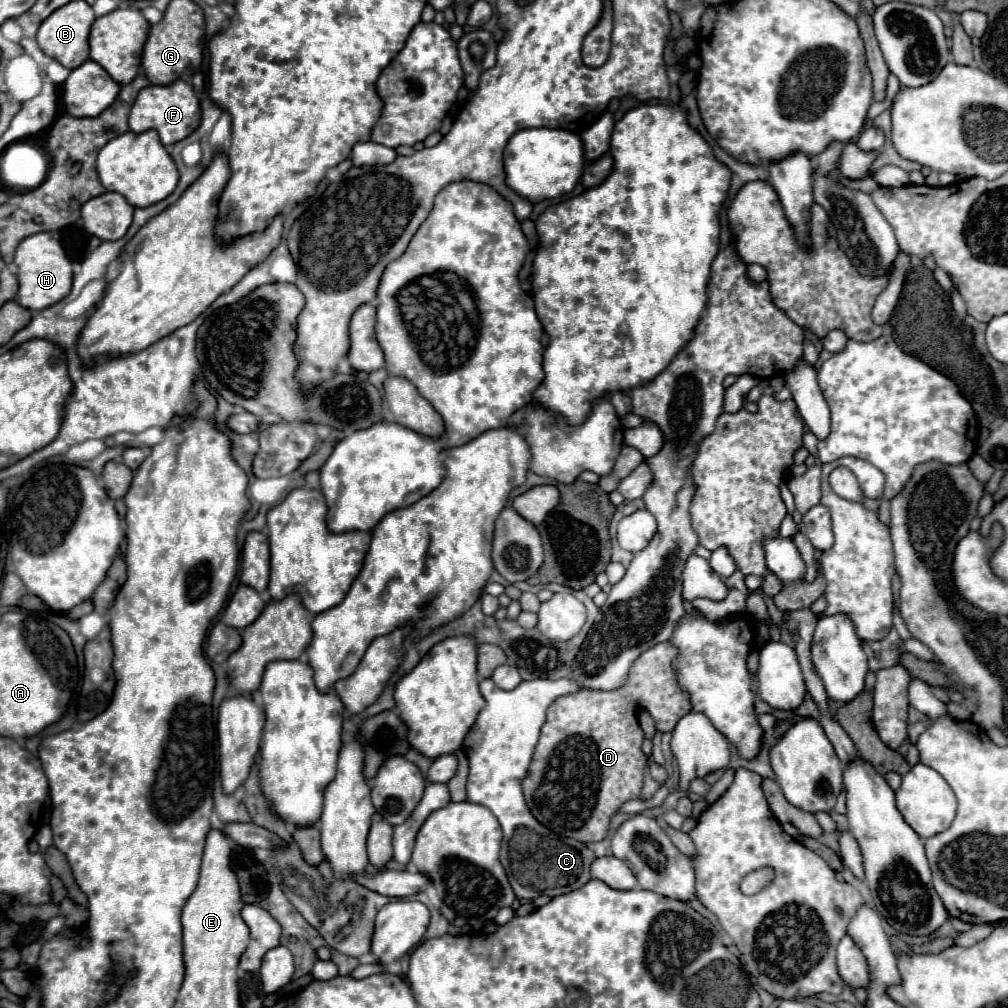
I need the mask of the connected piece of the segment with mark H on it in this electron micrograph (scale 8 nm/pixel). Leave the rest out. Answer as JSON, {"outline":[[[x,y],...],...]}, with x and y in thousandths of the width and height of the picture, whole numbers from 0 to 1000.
{"outline":[[[38,230],[28,236],[24,236],[16,248],[14,262],[18,264],[18,302],[22,302],[28,308],[44,308],[56,300],[60,300],[63,294],[67,294],[71,286],[71,262],[58,238],[56,230]]]}

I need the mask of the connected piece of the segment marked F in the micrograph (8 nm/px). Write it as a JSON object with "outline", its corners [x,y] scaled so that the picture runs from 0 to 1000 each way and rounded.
{"outline":[[[177,77],[167,85],[145,85],[137,91],[135,101],[129,109],[129,129],[131,131],[143,131],[143,129],[155,129],[159,133],[159,139],[163,145],[175,143],[183,139],[187,133],[190,133],[198,123],[198,105],[192,95],[190,85]]]}

